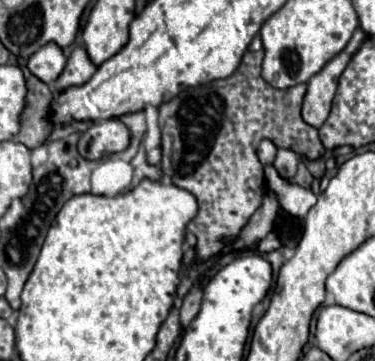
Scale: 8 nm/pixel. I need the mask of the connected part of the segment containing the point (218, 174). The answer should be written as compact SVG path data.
M263 50L245 52L239 68L229 78L215 80L197 88L187 88L173 100L163 102L159 106L159 128L161 128L161 150L163 150L161 172L175 186L191 192L199 204L197 216L187 224L187 228L197 236L197 246L195 246L197 262L205 262L221 254L227 246L233 246L241 228L259 208L263 200L261 186L265 186L263 166L257 158L257 146L261 140L269 138L275 146L289 148L297 156L319 158L323 154L323 144L317 136L317 128L309 126L301 118L301 104L307 86L299 84L287 90L277 90L269 86L261 78L261 60L263 60Z

